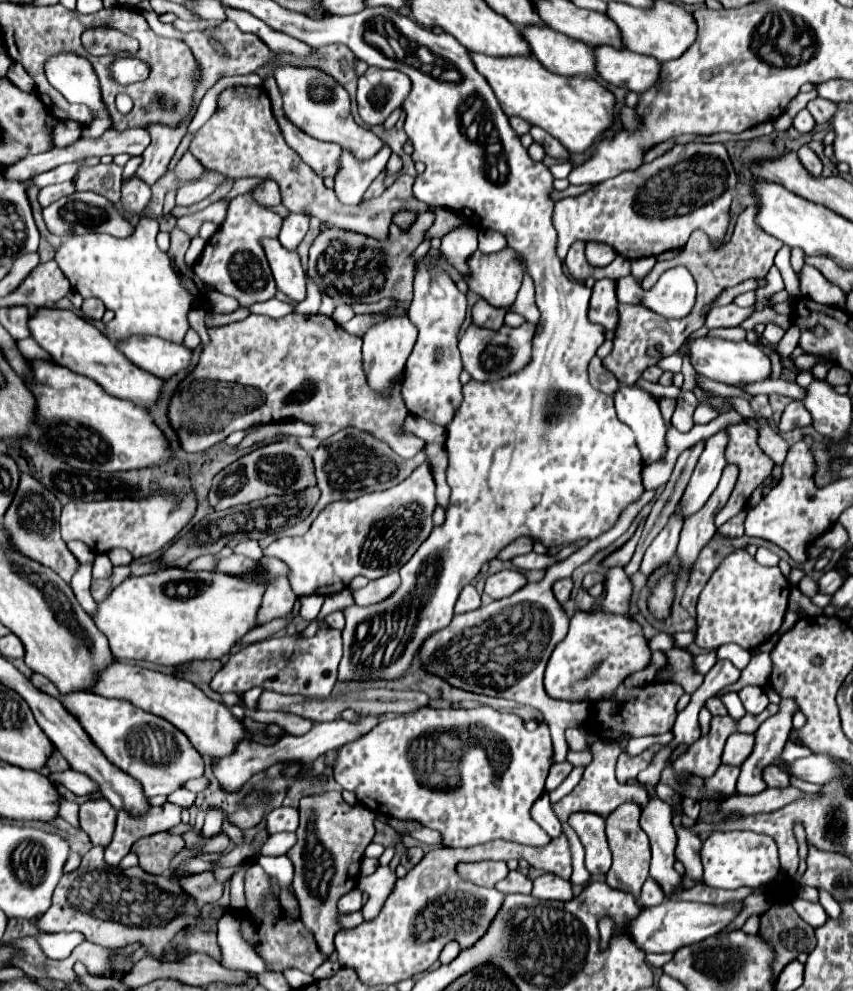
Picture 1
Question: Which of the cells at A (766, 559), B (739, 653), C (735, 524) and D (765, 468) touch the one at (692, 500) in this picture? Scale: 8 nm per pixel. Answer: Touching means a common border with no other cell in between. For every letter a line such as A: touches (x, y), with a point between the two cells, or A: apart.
A: apart
B: apart
C: apart
D: touches (727, 444)

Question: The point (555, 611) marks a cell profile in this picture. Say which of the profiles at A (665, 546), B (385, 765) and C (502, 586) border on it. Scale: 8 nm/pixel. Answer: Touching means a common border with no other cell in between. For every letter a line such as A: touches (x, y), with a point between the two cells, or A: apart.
A: apart
B: touches (551, 739)
C: touches (509, 594)

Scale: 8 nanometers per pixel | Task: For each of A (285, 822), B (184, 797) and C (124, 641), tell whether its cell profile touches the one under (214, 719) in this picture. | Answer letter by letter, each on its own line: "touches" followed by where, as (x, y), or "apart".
A: apart
B: apart
C: touches (129, 661)

